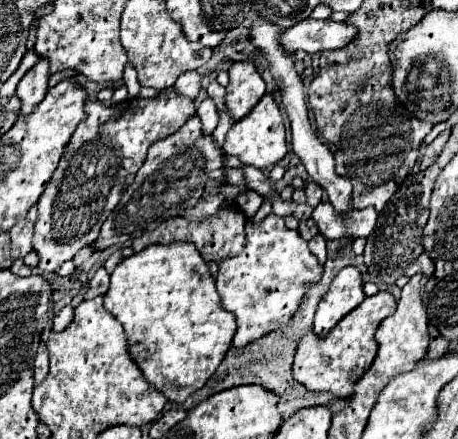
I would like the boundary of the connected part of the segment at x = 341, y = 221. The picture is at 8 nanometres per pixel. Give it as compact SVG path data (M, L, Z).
M320 203L312 213L312 219L316 221L320 233L326 239L368 237L376 225L376 217L378 213L374 207L366 207L362 211L350 211L342 215L332 209L332 203Z

